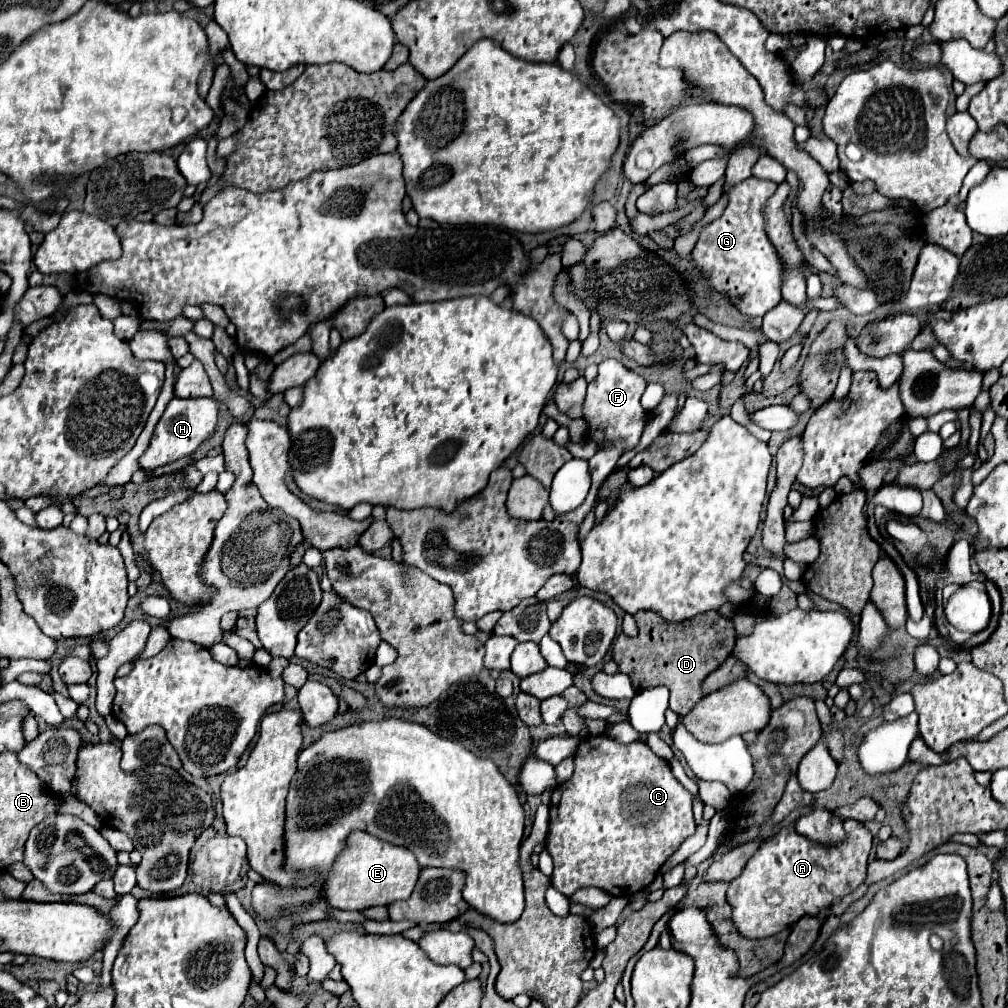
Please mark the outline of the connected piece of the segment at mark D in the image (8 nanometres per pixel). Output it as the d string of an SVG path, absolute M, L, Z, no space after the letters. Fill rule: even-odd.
M716 610L702 612L682 624L670 624L656 612L636 612L638 636L646 638L640 646L632 650L632 638L620 634L614 644L614 660L620 672L632 678L636 690L648 690L656 686L666 686L670 690L670 710L678 716L686 716L702 698L702 682L710 672L714 672L734 650L734 628L728 618L722 618ZM718 622L718 638L716 638Z

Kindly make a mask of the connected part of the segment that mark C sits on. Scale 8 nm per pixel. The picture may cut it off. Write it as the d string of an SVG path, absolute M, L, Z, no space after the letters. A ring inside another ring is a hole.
M586 736L580 740L576 754L574 754L574 774L570 780L566 780L564 784L558 784L552 792L552 800L550 800L550 830L548 830L548 840L546 840L546 850L550 852L552 860L554 860L554 874L552 874L552 886L558 888L562 894L572 896L578 888L584 886L596 886L606 890L610 896L624 896L630 898L632 894L648 888L648 884L654 880L654 876L658 874L660 866L678 850L678 846L690 838L696 830L694 824L694 814L692 814L692 794L674 778L670 764L666 760L662 760L660 756L656 756L646 742L630 742L630 744L620 744L618 740L610 738L610 736Z

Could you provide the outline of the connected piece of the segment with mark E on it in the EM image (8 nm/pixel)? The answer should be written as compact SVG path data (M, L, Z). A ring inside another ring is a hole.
M352 832L344 852L338 856L332 872L324 882L324 896L332 908L366 910L372 906L388 906L394 900L408 900L422 868L416 856L398 844L388 844L368 832Z

